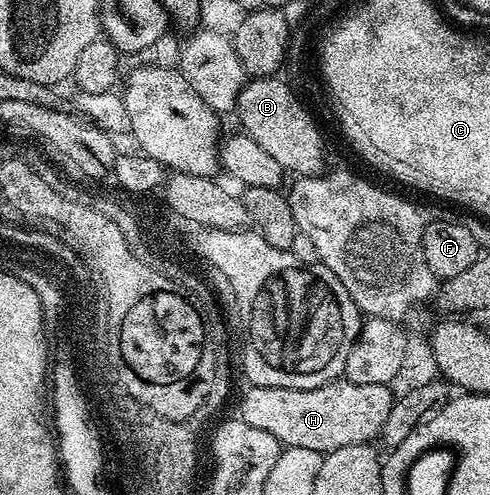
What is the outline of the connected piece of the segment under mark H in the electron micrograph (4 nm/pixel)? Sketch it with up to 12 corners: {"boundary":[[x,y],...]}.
{"boundary":[[382,383],[248,385],[239,420],[284,447],[333,453],[379,438]]}

